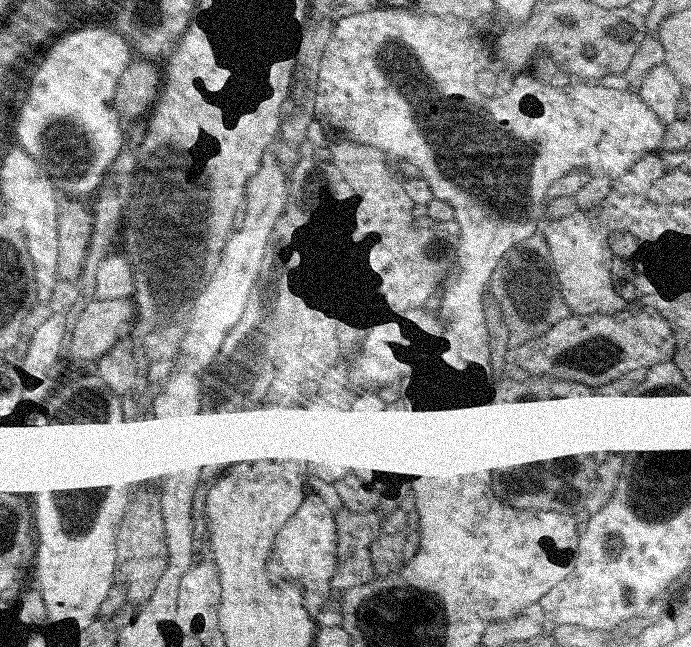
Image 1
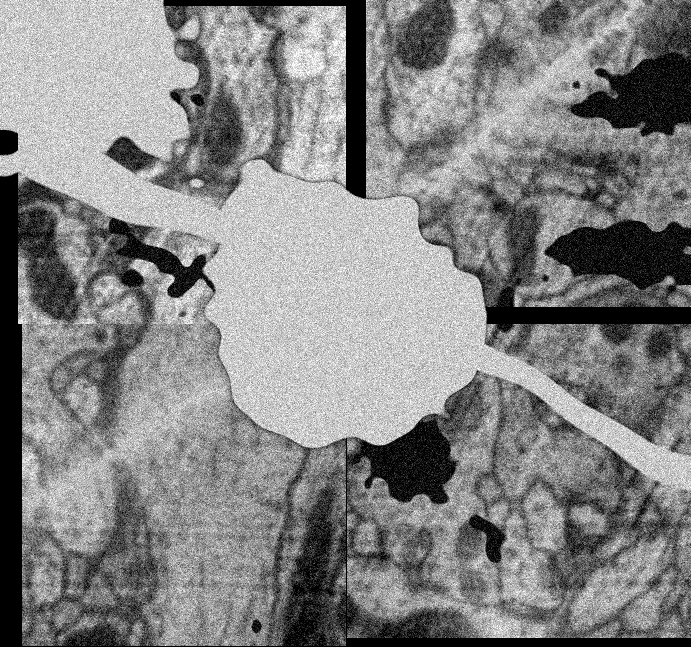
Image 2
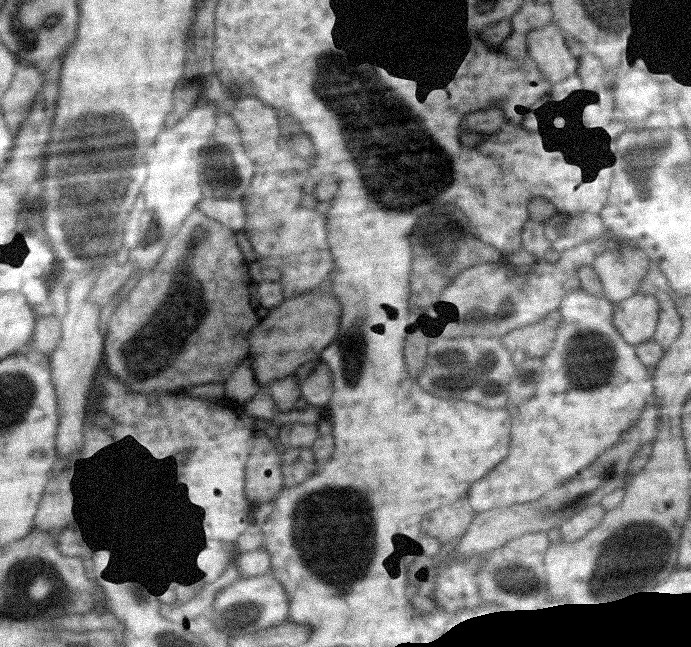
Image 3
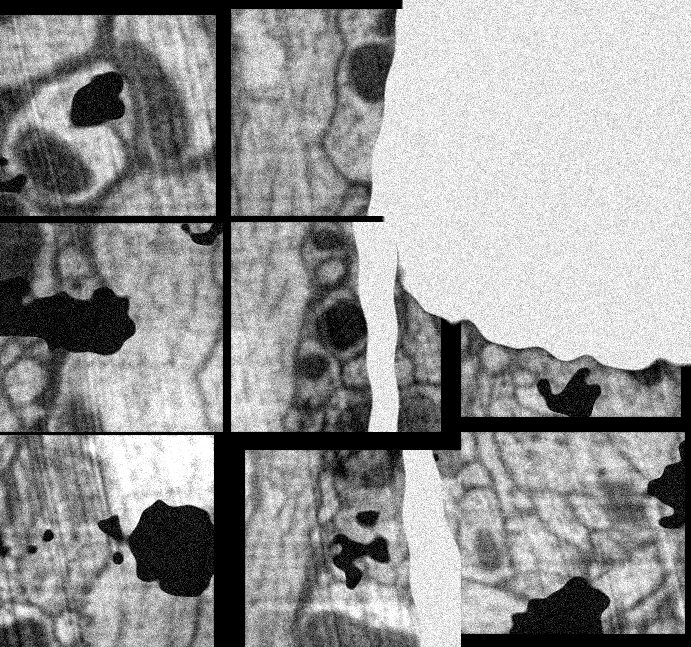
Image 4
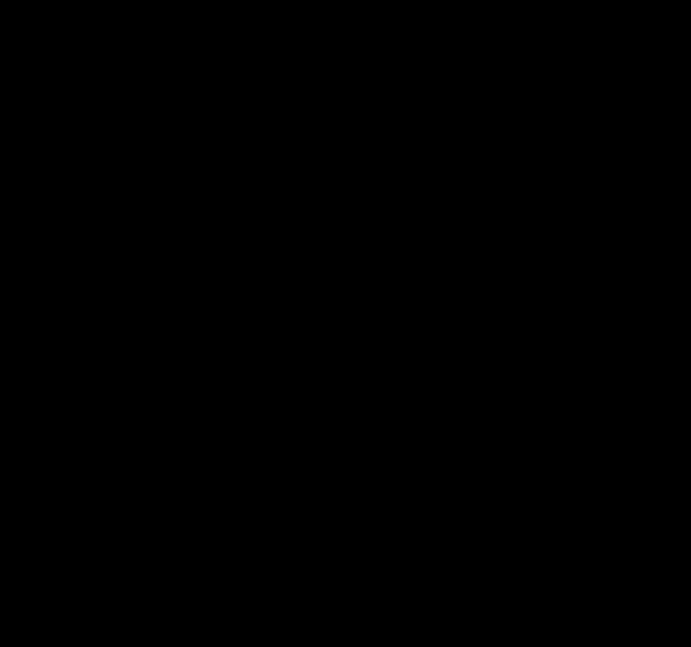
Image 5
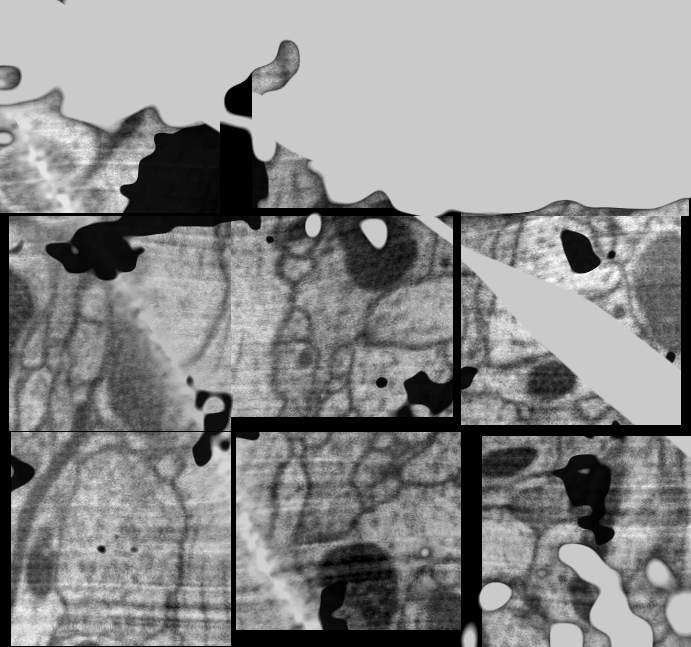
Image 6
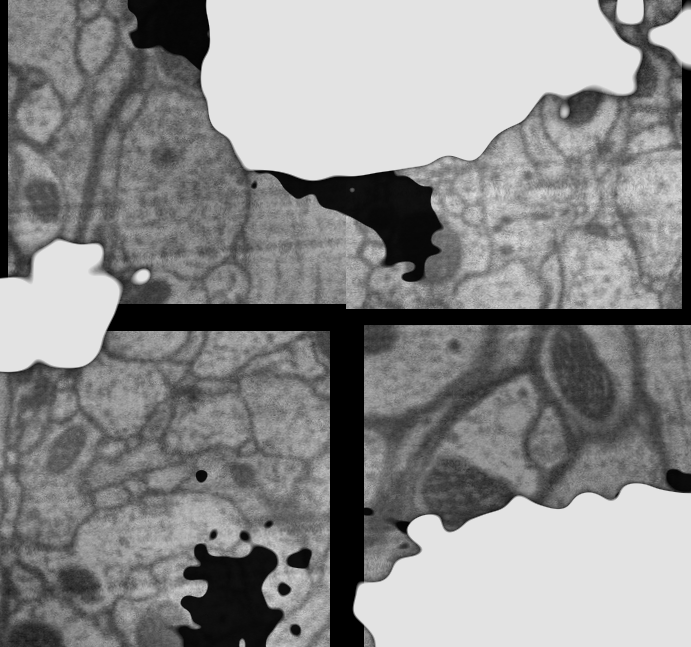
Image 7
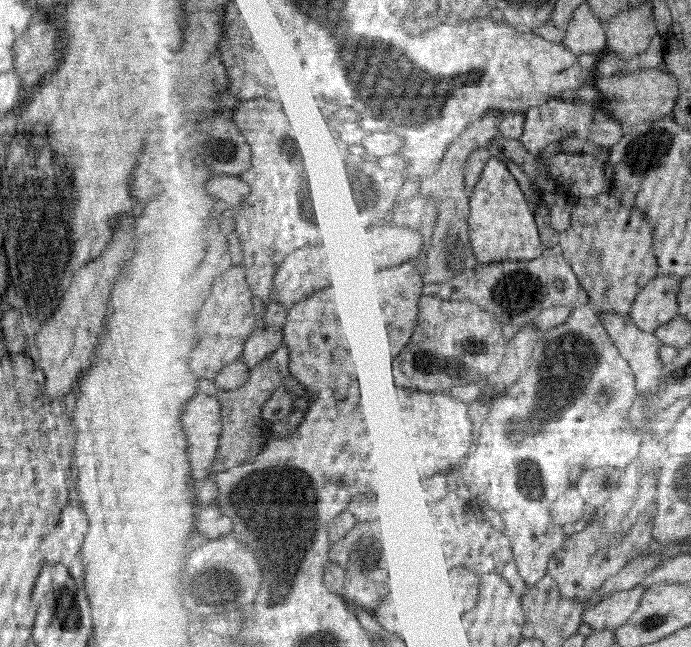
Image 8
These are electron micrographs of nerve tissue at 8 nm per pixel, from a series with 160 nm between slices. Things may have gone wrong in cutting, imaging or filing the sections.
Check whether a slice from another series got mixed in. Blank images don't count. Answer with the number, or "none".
none

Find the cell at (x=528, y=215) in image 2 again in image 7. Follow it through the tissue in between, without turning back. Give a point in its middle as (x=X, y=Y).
(x=503, y=303)

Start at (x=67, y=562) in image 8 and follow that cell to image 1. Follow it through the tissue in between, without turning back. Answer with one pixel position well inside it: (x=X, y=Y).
(x=198, y=592)

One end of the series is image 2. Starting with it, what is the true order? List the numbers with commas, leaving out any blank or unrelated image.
2, 4, 7, 6, 8, 1, 3

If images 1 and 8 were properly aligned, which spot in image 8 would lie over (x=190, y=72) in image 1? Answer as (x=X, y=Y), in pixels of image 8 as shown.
(x=75, y=41)

